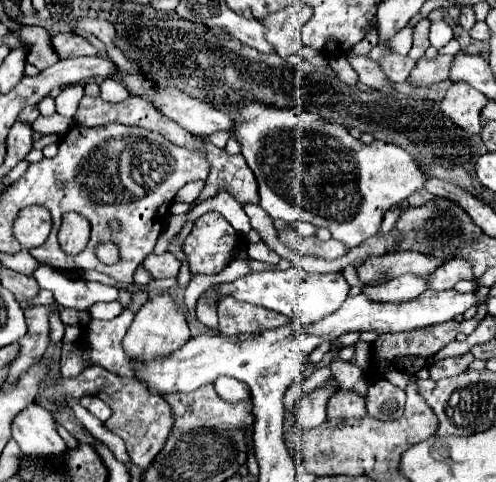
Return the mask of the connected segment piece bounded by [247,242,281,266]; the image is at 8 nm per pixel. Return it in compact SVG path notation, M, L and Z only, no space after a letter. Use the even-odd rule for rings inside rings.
M265 242L251 244L251 246L247 248L247 252L251 254L251 258L253 258L253 260L259 260L271 266L278 265L281 260L275 252L269 252L269 246L265 246Z

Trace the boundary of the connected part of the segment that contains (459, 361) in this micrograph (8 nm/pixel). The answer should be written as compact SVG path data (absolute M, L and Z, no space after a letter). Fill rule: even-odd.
M468 352L458 357L437 360L437 362L429 368L431 378L433 378L433 380L441 380L441 378L457 376L459 372L465 372L465 370L467 370L467 366L469 366L474 359L473 354Z

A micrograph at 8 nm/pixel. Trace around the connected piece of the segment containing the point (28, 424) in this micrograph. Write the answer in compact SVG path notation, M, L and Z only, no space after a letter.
M37 404L13 418L11 432L21 452L29 458L59 458L67 448L55 430L53 416Z

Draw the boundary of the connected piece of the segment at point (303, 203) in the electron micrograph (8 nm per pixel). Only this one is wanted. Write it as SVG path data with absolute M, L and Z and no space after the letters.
M245 102L235 116L237 128L235 138L241 144L241 154L245 156L249 168L253 170L259 184L259 204L267 210L271 218L285 222L305 220L317 228L329 228L331 236L345 246L353 248L377 234L383 214L409 198L417 188L423 188L423 170L403 148L375 140L365 144L349 134L347 128L339 124L329 124L317 114L307 114L303 110L277 110L257 102Z

